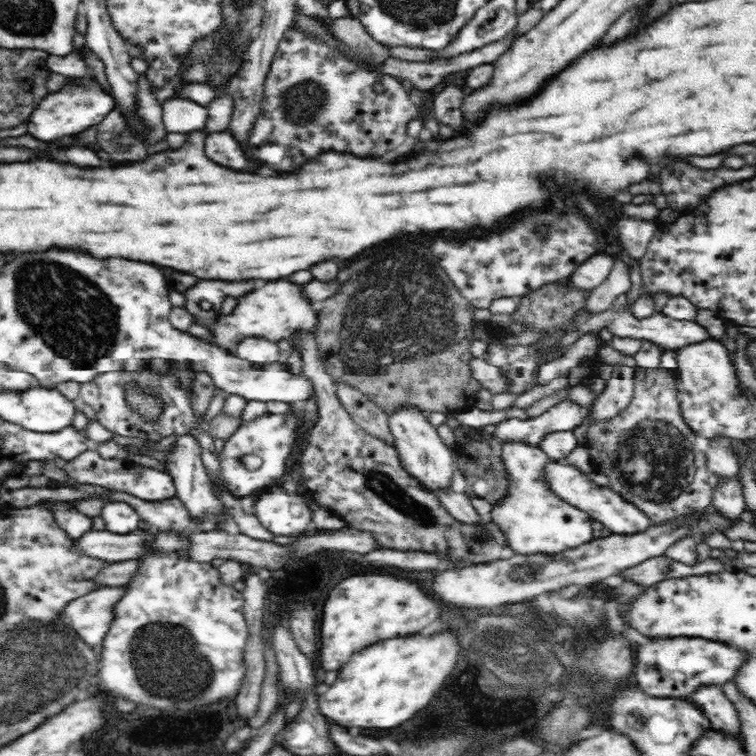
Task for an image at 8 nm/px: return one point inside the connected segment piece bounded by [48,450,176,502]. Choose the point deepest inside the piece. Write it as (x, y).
(122, 475)

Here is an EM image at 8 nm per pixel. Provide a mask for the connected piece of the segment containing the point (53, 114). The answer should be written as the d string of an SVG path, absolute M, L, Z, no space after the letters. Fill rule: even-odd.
M91 77L84 79L88 85L80 85L79 81L66 82L59 91L48 93L39 107L30 113L26 120L26 132L34 138L46 142L56 142L60 138L84 132L90 126L100 124L117 106L116 99L107 91L93 84Z

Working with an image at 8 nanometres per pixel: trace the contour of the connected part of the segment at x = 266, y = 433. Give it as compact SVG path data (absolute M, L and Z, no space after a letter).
M266 413L254 417L242 423L242 426L228 438L223 450L217 454L219 460L219 473L225 486L236 498L244 498L262 491L262 488L276 487L279 485L282 476L286 474L286 462L296 446L298 440L298 425L301 420L296 414L274 414Z

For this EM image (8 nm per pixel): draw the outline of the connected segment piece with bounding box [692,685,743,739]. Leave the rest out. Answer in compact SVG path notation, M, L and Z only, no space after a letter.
M706 685L692 695L694 704L701 708L711 723L711 728L743 739L740 720L734 704L726 697L722 686Z

